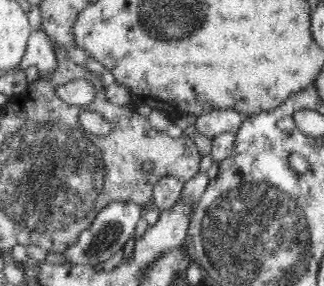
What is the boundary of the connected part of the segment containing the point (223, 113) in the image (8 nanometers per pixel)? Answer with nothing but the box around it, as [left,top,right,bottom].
[195,109,244,139]

